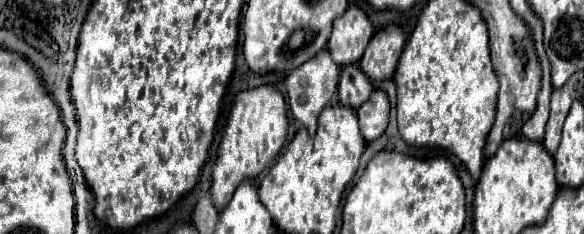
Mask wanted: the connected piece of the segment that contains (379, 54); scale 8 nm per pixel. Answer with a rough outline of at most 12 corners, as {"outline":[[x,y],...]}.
{"outline":[[397,25],[373,35],[359,61],[371,83],[393,79],[403,47]]}

